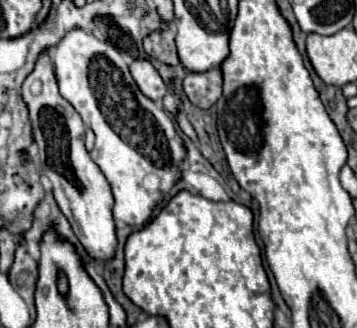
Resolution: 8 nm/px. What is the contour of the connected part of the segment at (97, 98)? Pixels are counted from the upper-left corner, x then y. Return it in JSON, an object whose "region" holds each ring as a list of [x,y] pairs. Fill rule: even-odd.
{"region":[[[75,28],[57,44],[53,54],[53,68],[61,96],[79,112],[85,126],[95,132],[95,148],[91,150],[91,158],[101,168],[107,182],[111,184],[115,196],[115,208],[113,208],[115,220],[121,220],[137,228],[145,226],[157,202],[163,200],[165,194],[169,194],[169,190],[181,180],[181,172],[183,172],[181,166],[187,150],[173,126],[171,116],[165,114],[163,108],[155,106],[155,102],[151,102],[141,94],[135,80],[131,78],[131,72],[121,52],[107,42],[99,42],[93,34],[87,34],[85,30]]]}

